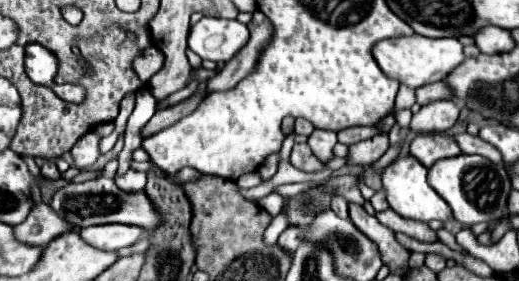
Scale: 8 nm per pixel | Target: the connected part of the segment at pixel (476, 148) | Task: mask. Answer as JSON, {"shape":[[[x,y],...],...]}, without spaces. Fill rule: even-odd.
{"shape":[[[457,134],[455,142],[459,144],[463,154],[479,154],[489,158],[491,162],[501,162],[501,152],[497,148],[493,148],[491,144],[487,144],[485,140],[481,140],[479,136],[471,136],[471,134]]]}

